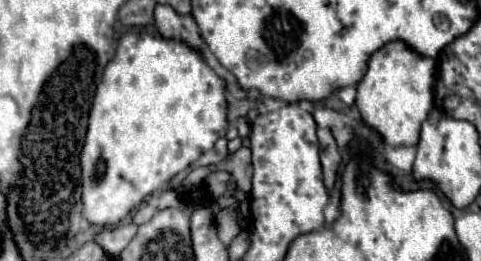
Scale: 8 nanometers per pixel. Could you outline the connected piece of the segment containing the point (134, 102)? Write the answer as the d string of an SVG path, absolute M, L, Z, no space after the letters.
M124 33L114 59L106 65L102 81L96 87L86 143L80 153L84 217L98 227L116 225L142 203L146 195L168 183L204 151L212 149L226 131L226 81L204 61L198 49L192 49L180 39L162 39L150 33Z

